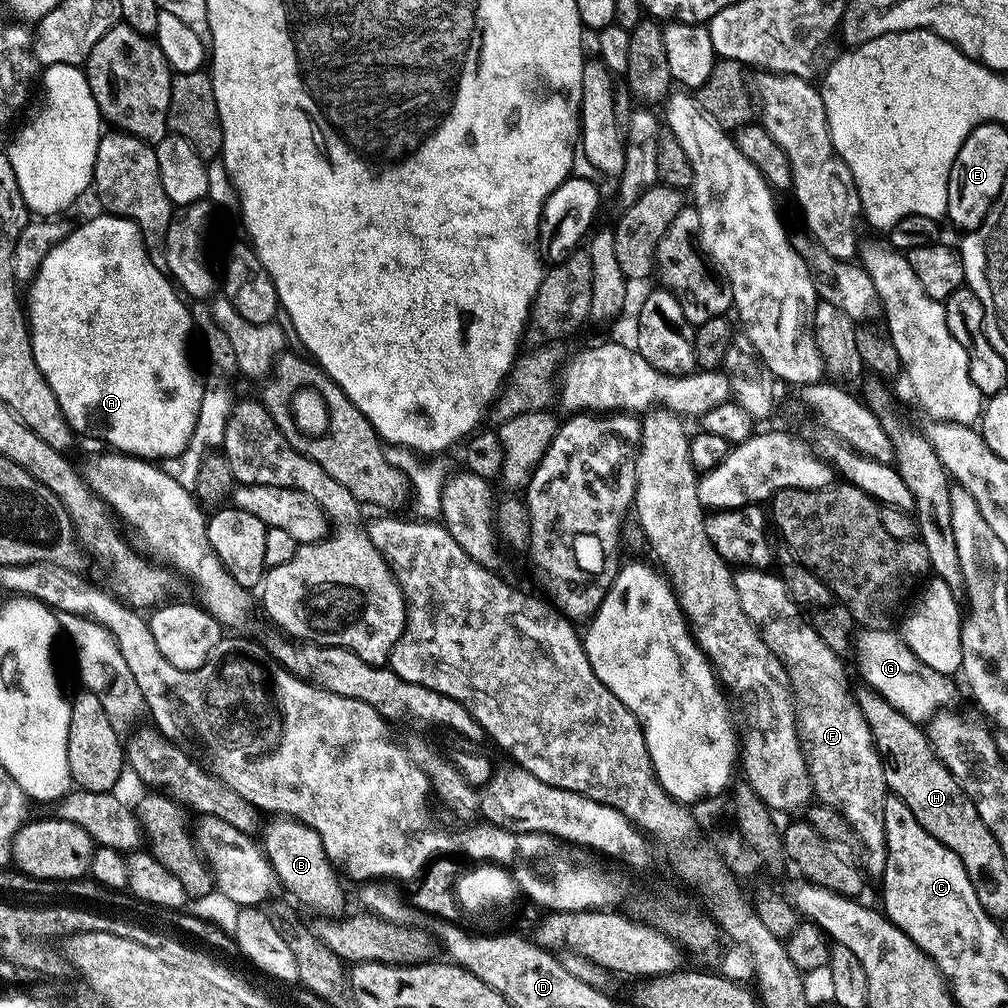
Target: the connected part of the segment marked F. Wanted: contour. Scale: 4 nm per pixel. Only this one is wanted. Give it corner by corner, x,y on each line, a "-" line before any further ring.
740,568
732,577
738,590
738,602
742,602
746,618
759,630
762,642
770,646
790,678
792,696
796,699
796,723
808,757
815,799
838,810
838,814
850,822
866,856
868,852
867,871
883,873
885,838
881,810
886,789
884,768
873,746
870,728
850,688
848,692
845,661
815,633
784,581
772,574
758,568

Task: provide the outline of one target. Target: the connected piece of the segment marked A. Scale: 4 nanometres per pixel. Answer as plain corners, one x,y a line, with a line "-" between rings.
99,215
93,220
86,221
85,224
77,223
67,238
53,244
37,276
30,283
26,319
30,325
34,362
38,362
38,370
42,370
46,382
50,382
50,390
54,390
54,398
58,398
58,406
62,406
62,414
68,420
73,433
80,435
81,432
82,435
93,436
96,440
105,440
109,449
121,454
162,462
169,456
179,455
188,446
202,404
205,385
196,377
196,372
192,369
192,360
188,357
188,335
190,338
194,332
192,313
185,297
178,291
177,285
150,262
143,234
138,225
126,217

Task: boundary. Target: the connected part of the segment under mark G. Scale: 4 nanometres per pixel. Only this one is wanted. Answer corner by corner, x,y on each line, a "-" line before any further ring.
864,630
859,633
854,644
854,657
860,663
860,676
865,685
875,690
894,710
906,714
921,726
937,713
951,709
952,699
956,696
956,680
950,676
938,674
938,670
930,670
918,657
904,645
895,631

